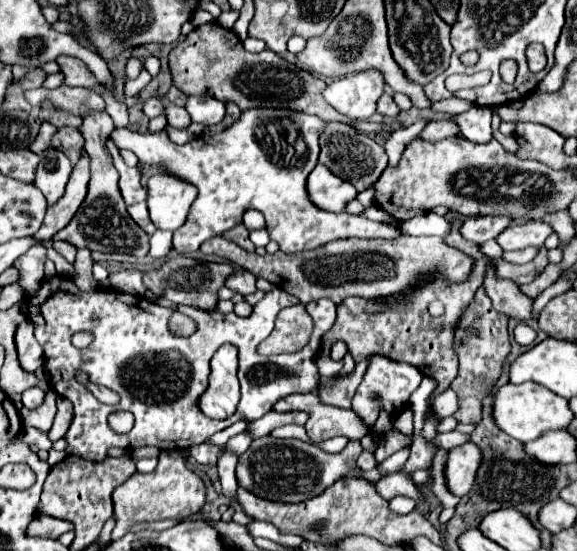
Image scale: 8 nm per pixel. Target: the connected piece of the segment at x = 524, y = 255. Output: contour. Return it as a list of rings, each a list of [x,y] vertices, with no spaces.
[[[527,247],[519,251],[504,251],[502,259],[515,264],[523,264],[531,261],[540,248]]]

